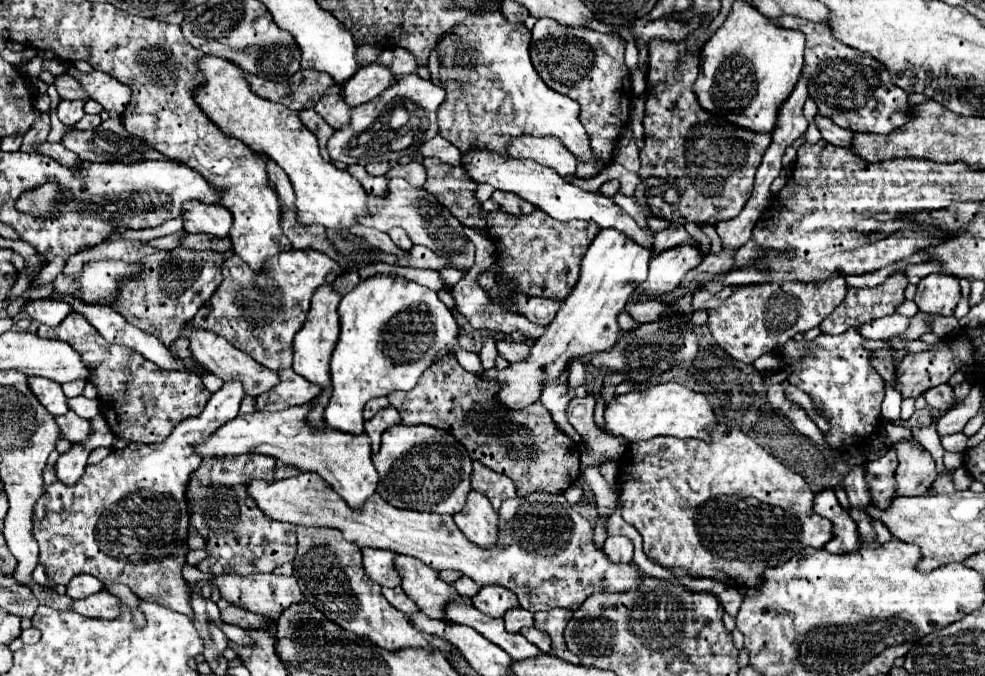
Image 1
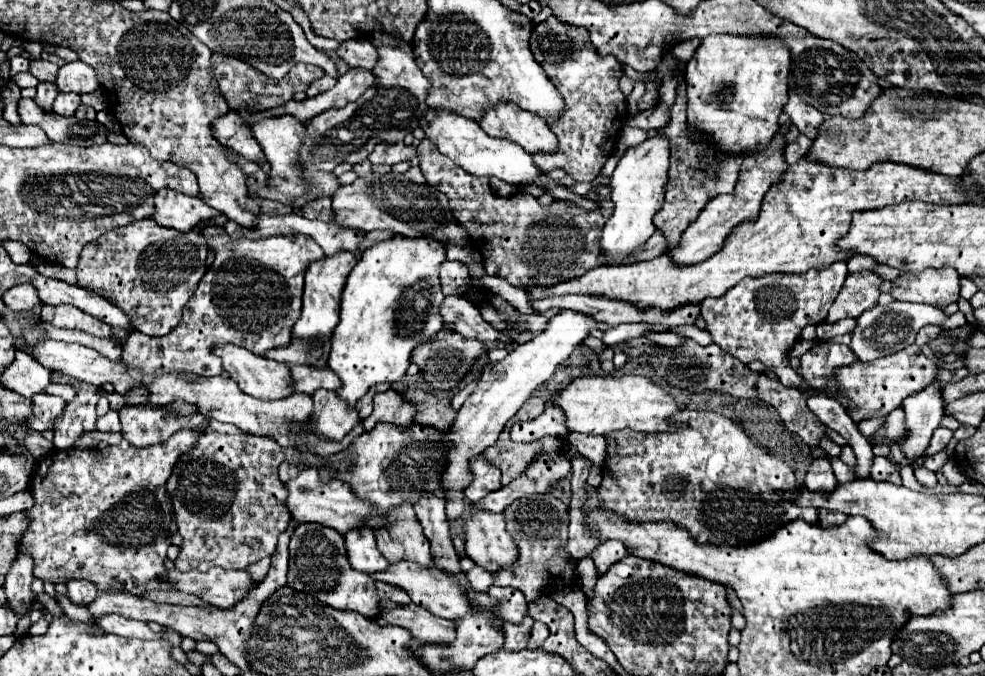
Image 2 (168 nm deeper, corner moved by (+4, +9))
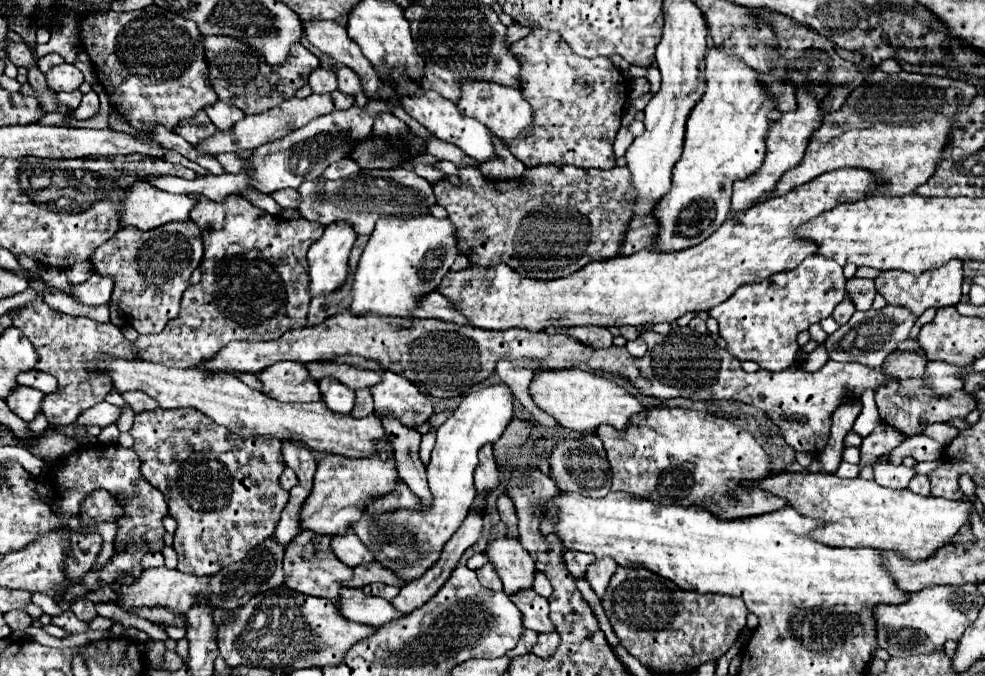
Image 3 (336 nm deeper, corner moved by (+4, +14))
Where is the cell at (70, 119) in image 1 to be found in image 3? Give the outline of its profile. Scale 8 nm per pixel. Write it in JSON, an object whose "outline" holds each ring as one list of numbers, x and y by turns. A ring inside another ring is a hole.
{"outline":[[74,90,74,92,62,92,62,94,58,94,58,98,60,98,68,108,76,110,78,104,80,104,80,100,82,100,82,92,80,92,80,90]]}

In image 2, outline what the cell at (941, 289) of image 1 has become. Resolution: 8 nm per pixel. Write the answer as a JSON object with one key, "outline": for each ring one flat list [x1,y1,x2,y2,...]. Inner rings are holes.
{"outline":[[924,269,920,273,902,273,894,281,892,297,898,301,926,303,946,309,958,301,960,275,954,269]]}

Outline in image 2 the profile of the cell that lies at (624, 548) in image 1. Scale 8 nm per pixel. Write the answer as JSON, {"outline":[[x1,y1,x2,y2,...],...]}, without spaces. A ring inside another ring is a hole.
{"outline":[[610,539,610,541,602,541,594,551,592,551,592,559,596,563,596,569,598,573,606,573,610,569,610,565,614,565,616,561,620,561,622,557,628,555,628,549,626,545,622,545,620,541,616,539]]}

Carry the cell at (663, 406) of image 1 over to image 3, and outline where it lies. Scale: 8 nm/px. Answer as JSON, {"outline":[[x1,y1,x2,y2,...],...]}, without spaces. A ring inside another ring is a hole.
{"outline":[[570,368,570,370,538,370,530,382,530,396,534,404,550,414,562,428,576,432,594,432,600,424,610,424,616,430,626,428,630,416,642,412,638,398,630,396,624,388,616,386,600,374,588,370]]}

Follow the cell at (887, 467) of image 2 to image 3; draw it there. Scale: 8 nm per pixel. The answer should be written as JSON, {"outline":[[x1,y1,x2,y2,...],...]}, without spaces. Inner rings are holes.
{"outline":[[880,462,874,464,874,474,876,474,876,482,880,486,888,486,888,488,908,488,908,482,914,476,914,468,906,468,906,466,894,466,890,462]]}

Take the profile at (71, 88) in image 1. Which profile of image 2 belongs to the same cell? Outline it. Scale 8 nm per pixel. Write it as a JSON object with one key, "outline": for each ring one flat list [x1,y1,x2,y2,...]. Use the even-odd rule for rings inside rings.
{"outline":[[32,61,30,65,30,73,38,79,38,81,50,81,56,83,56,75,58,75,58,65,50,63,50,61]]}

